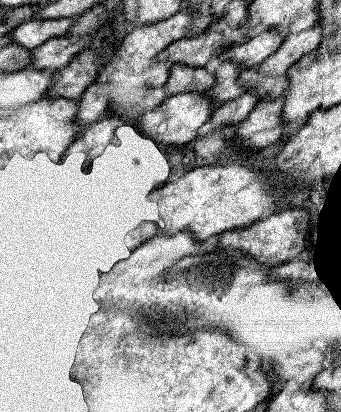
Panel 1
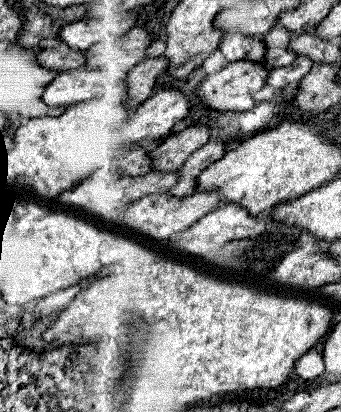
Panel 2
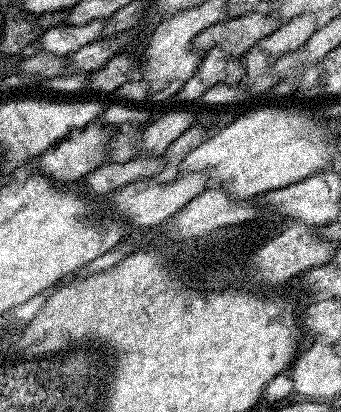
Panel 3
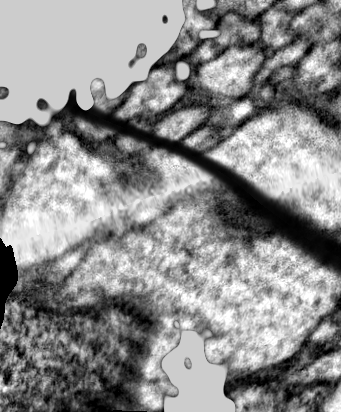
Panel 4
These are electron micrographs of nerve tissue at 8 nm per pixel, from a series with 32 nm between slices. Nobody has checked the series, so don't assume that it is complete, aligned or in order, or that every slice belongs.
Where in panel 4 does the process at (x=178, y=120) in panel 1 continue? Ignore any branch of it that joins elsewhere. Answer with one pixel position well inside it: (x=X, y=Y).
(x=232, y=75)

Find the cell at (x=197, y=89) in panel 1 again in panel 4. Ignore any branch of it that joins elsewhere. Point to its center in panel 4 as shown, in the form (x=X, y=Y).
(x=233, y=30)

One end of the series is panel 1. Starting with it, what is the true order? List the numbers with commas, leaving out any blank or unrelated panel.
1, 2, 3, 4

